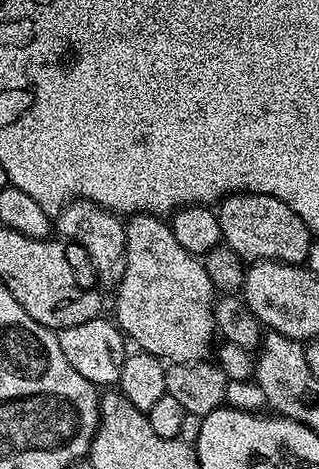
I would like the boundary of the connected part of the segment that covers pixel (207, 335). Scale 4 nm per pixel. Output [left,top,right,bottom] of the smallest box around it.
[115,213,217,364]

